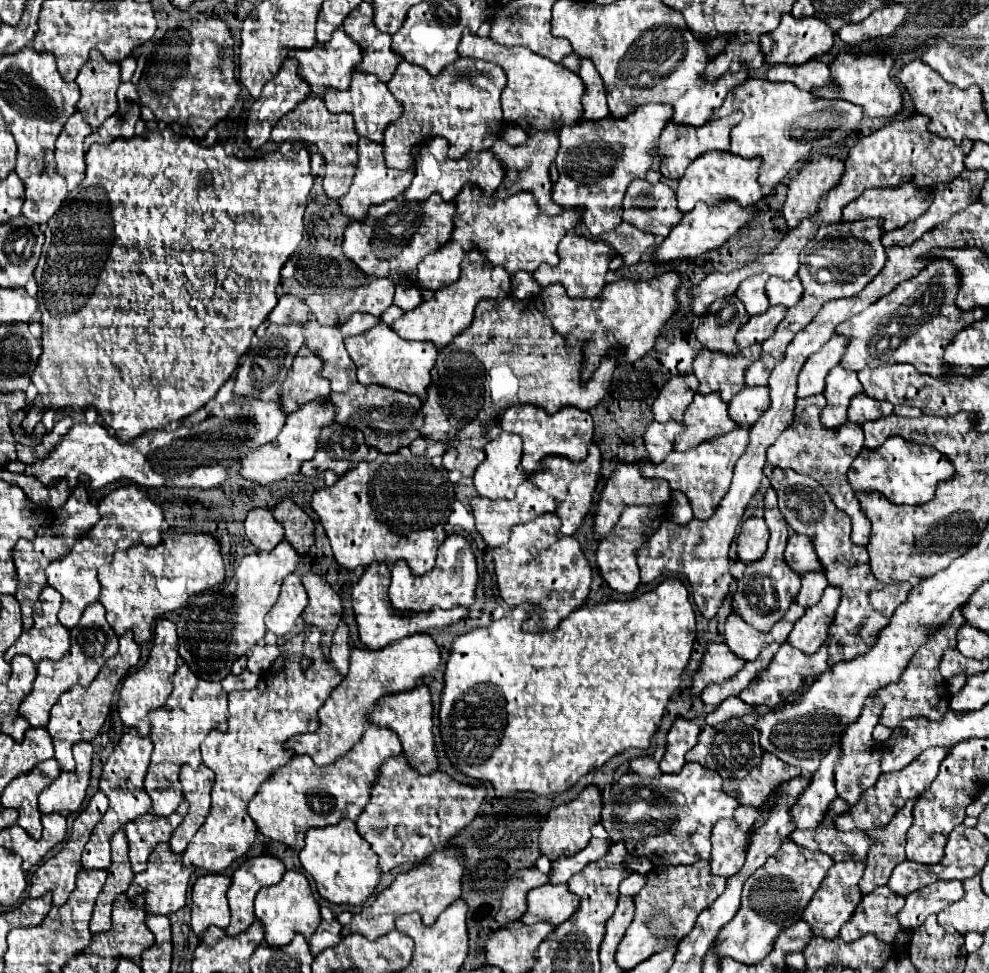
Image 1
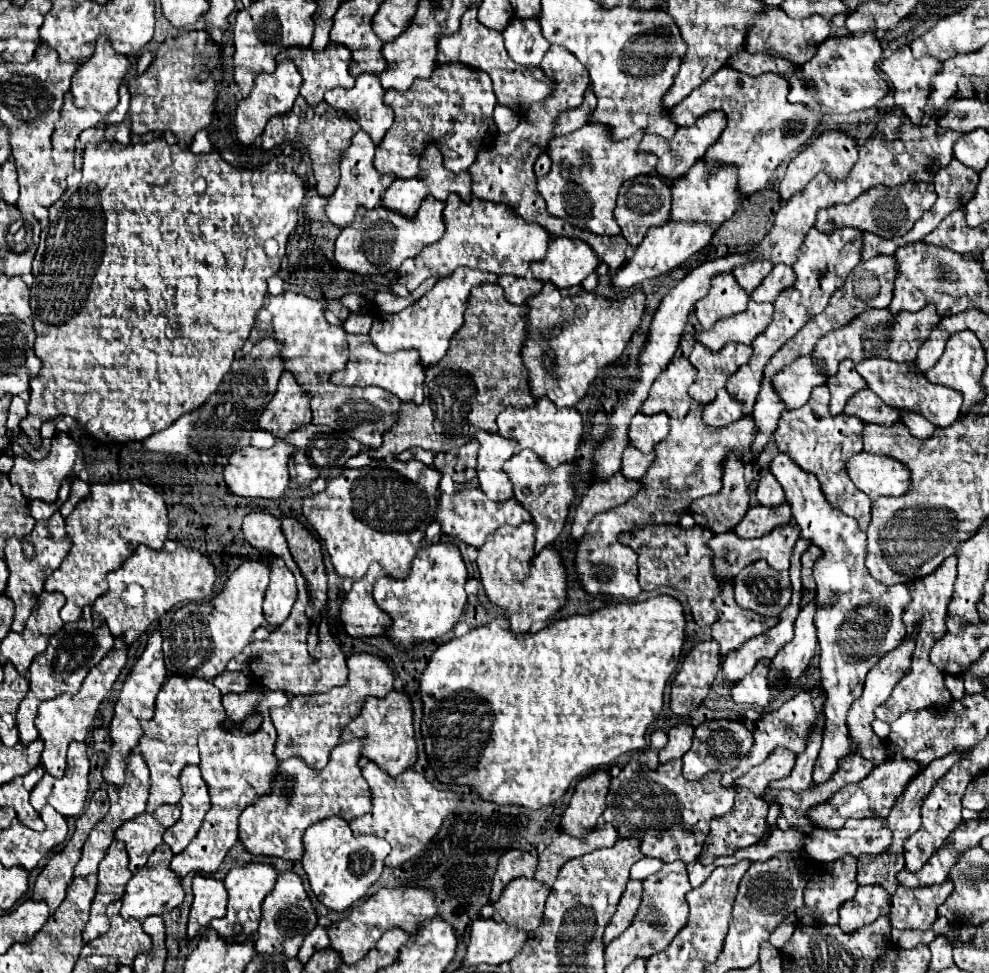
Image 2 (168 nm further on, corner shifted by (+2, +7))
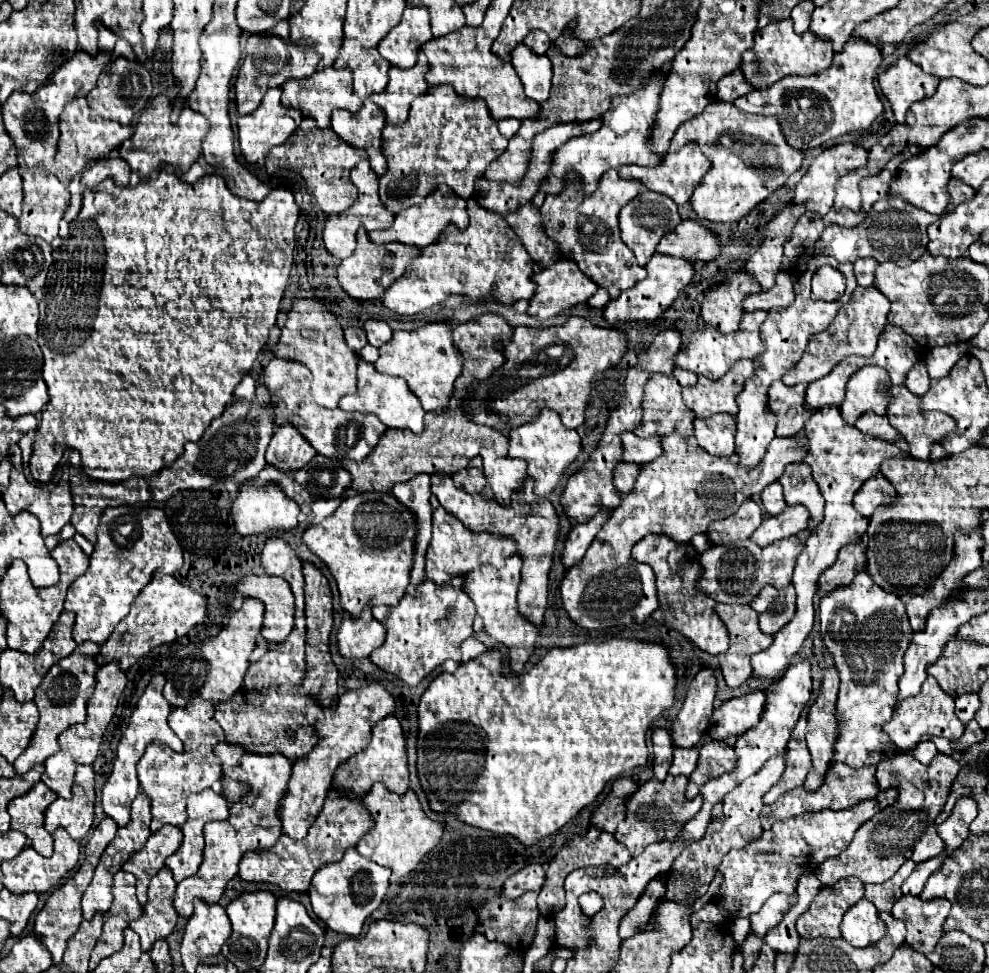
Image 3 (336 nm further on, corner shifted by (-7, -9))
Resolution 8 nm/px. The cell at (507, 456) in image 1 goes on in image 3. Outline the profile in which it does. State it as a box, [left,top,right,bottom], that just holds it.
[482,448,527,506]

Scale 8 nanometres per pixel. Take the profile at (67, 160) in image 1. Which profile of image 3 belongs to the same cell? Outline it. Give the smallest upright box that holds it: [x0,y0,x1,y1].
[54,96,134,184]

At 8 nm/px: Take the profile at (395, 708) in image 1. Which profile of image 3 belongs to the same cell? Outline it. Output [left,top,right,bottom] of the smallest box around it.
[334,716,410,796]

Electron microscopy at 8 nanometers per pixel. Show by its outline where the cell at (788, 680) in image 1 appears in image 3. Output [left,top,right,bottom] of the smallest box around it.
[708,690,766,740]

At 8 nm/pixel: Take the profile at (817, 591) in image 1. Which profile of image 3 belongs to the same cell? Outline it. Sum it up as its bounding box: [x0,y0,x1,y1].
[818,544,866,594]

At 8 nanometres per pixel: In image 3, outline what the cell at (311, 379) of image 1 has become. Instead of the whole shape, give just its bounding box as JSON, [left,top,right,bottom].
[266,424,316,470]

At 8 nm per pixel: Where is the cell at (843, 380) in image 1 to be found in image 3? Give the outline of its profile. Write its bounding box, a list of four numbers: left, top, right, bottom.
[840,366,888,424]

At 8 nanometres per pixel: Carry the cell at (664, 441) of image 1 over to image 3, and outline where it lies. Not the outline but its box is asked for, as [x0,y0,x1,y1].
[622,432,664,464]

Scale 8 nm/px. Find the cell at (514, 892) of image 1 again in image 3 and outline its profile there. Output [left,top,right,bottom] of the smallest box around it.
[502,864,544,900]

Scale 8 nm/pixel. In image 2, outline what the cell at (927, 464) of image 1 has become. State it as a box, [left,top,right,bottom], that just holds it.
[847,452,911,500]

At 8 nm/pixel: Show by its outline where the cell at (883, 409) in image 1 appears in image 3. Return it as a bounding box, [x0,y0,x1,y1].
[854,412,908,452]

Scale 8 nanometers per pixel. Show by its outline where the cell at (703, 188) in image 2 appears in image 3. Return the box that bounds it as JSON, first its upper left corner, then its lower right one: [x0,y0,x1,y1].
[658,220,720,262]

